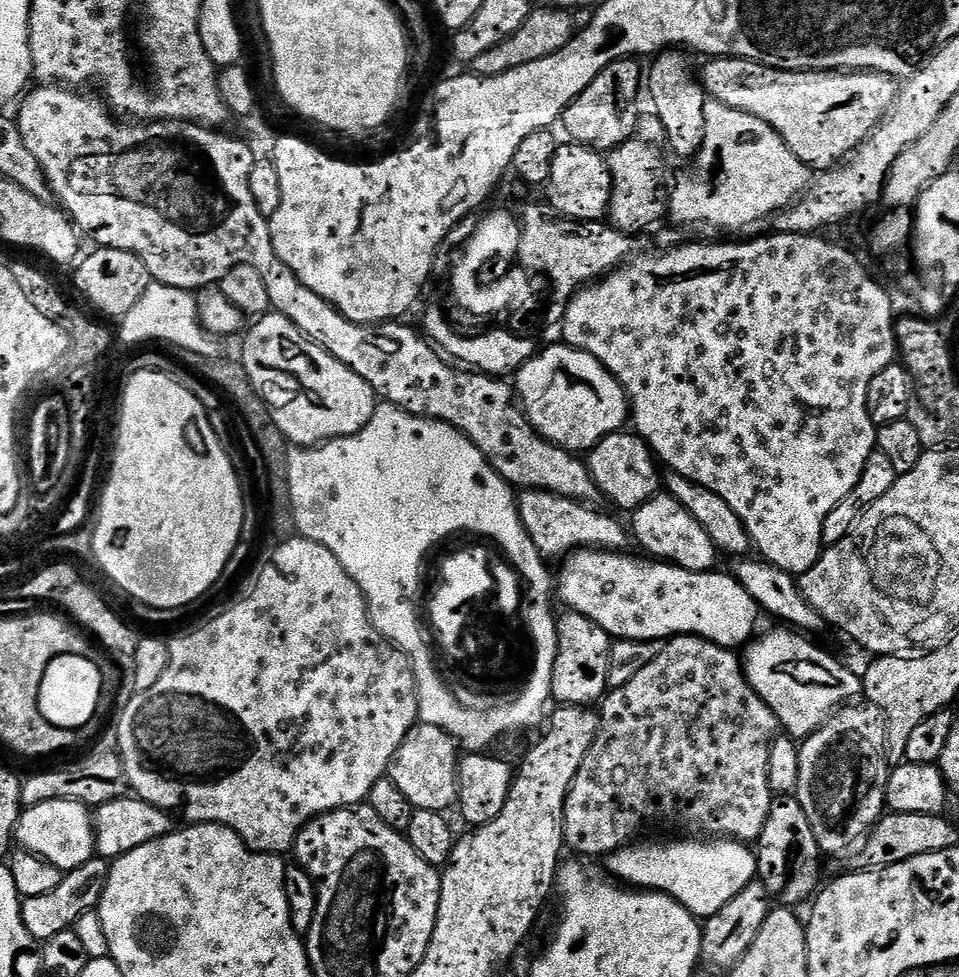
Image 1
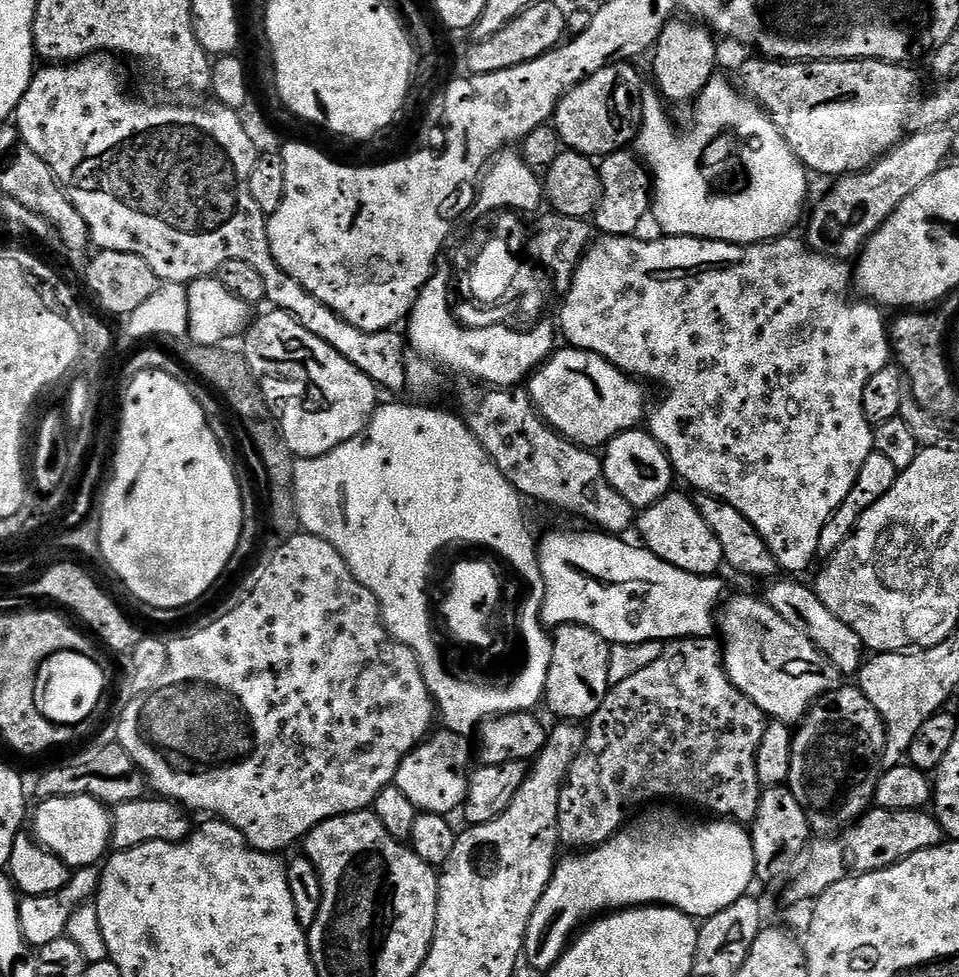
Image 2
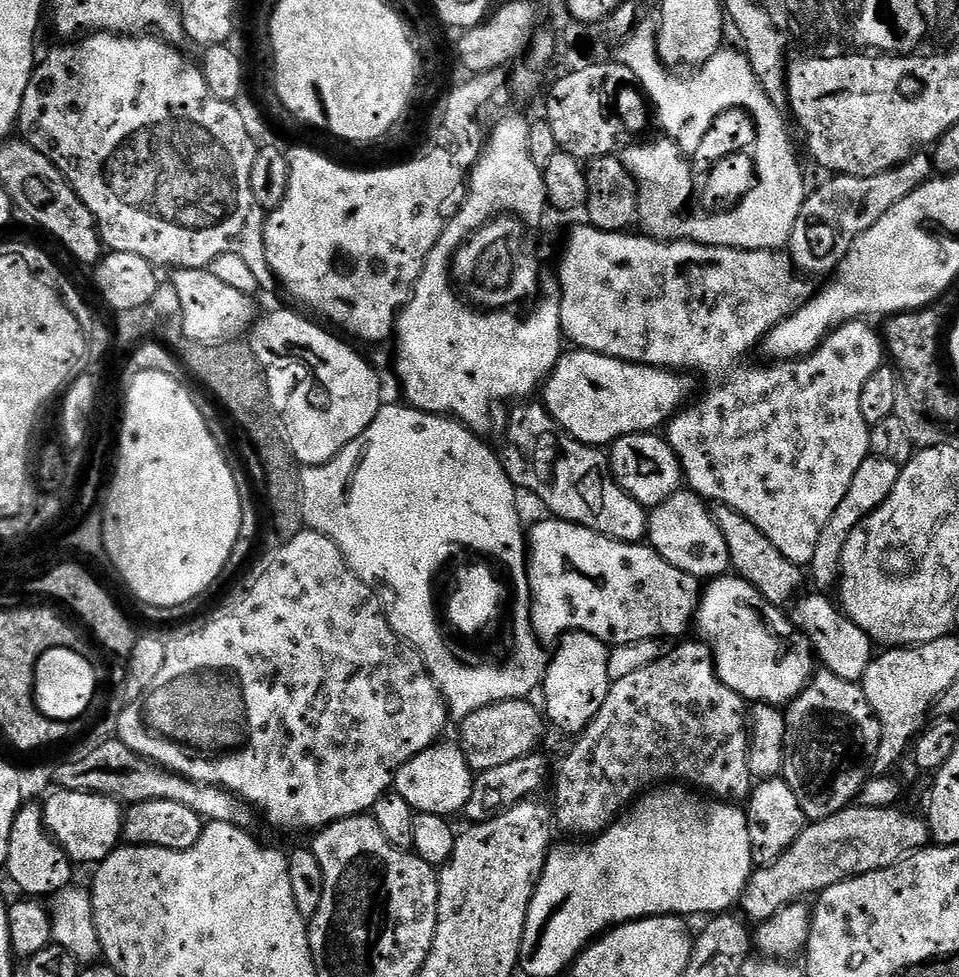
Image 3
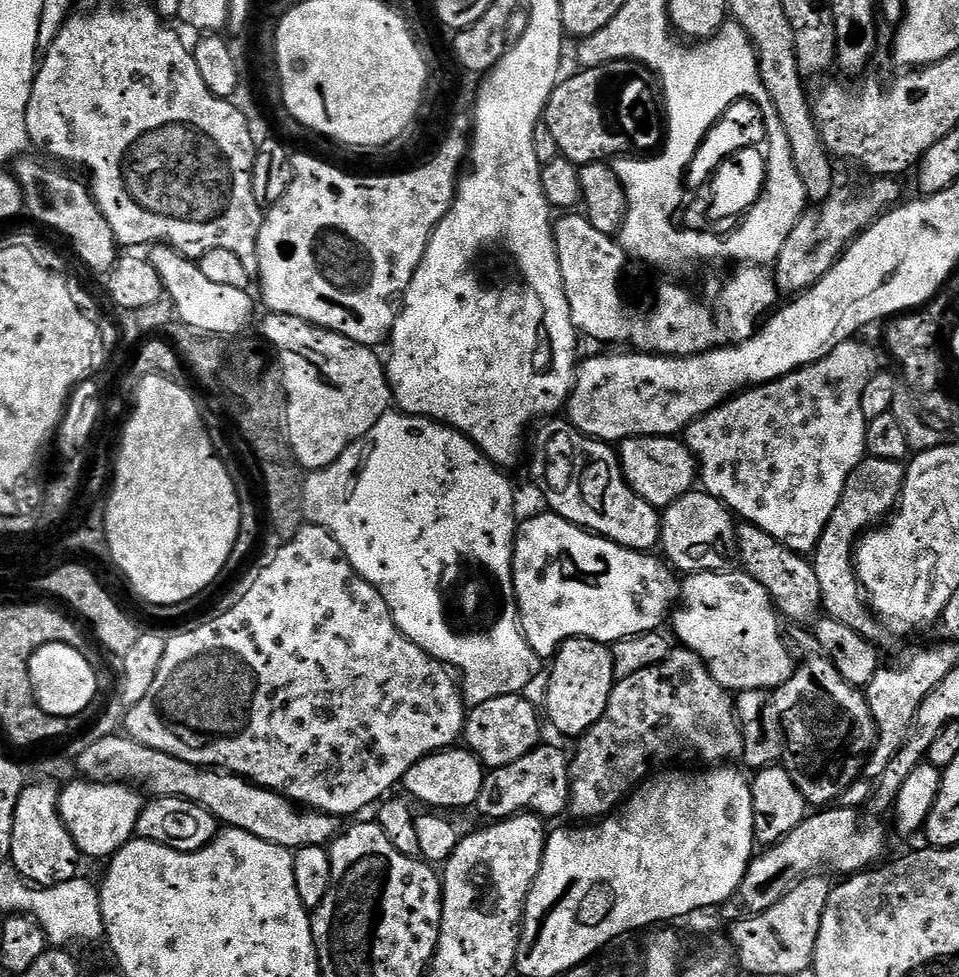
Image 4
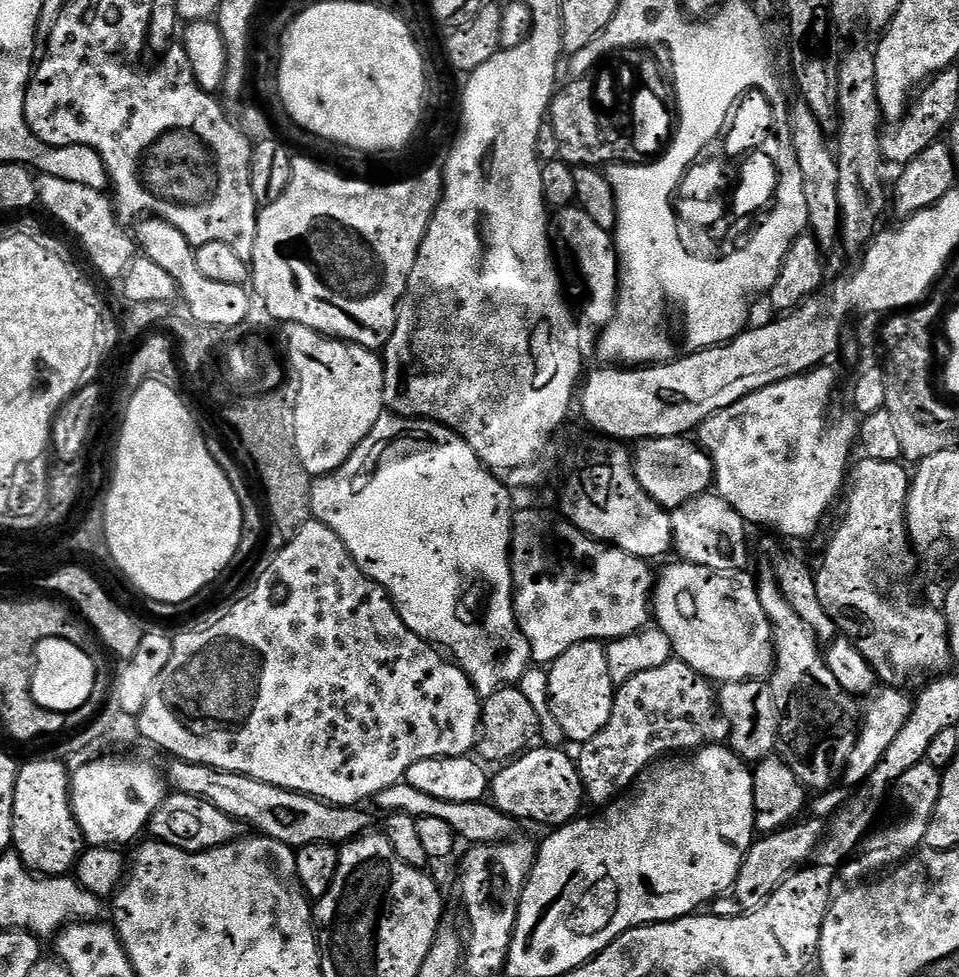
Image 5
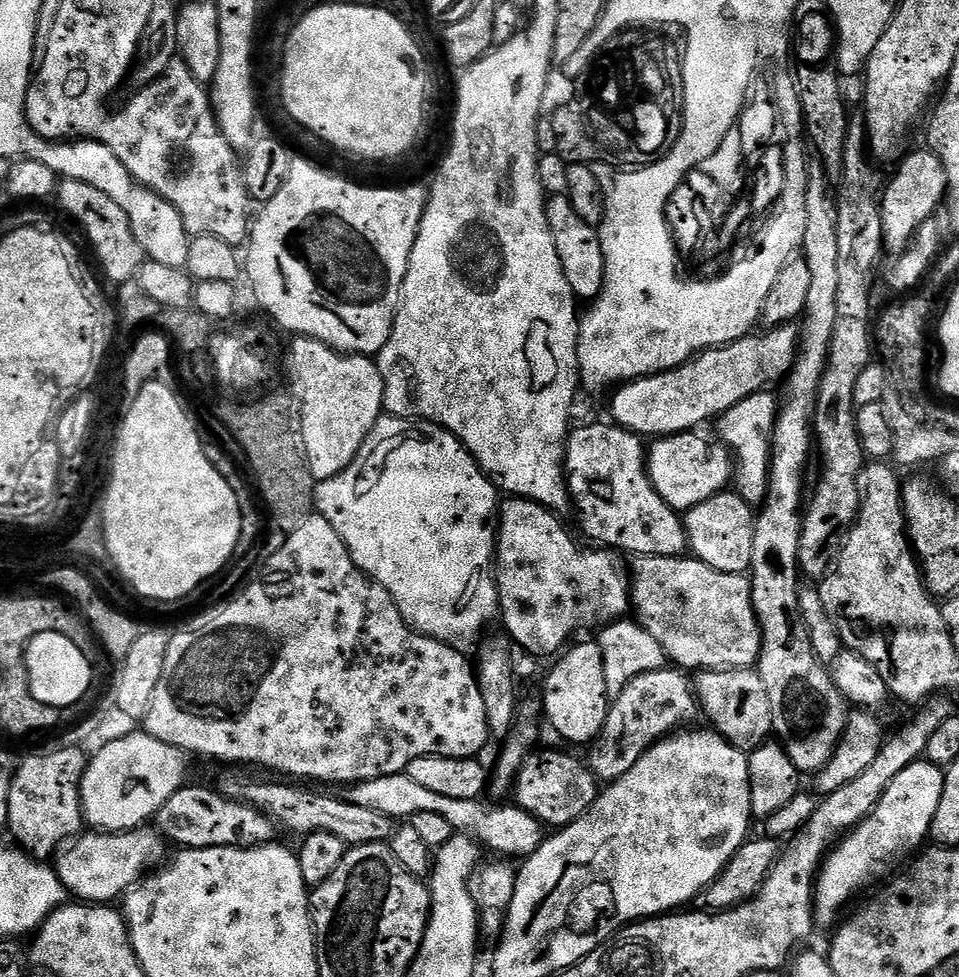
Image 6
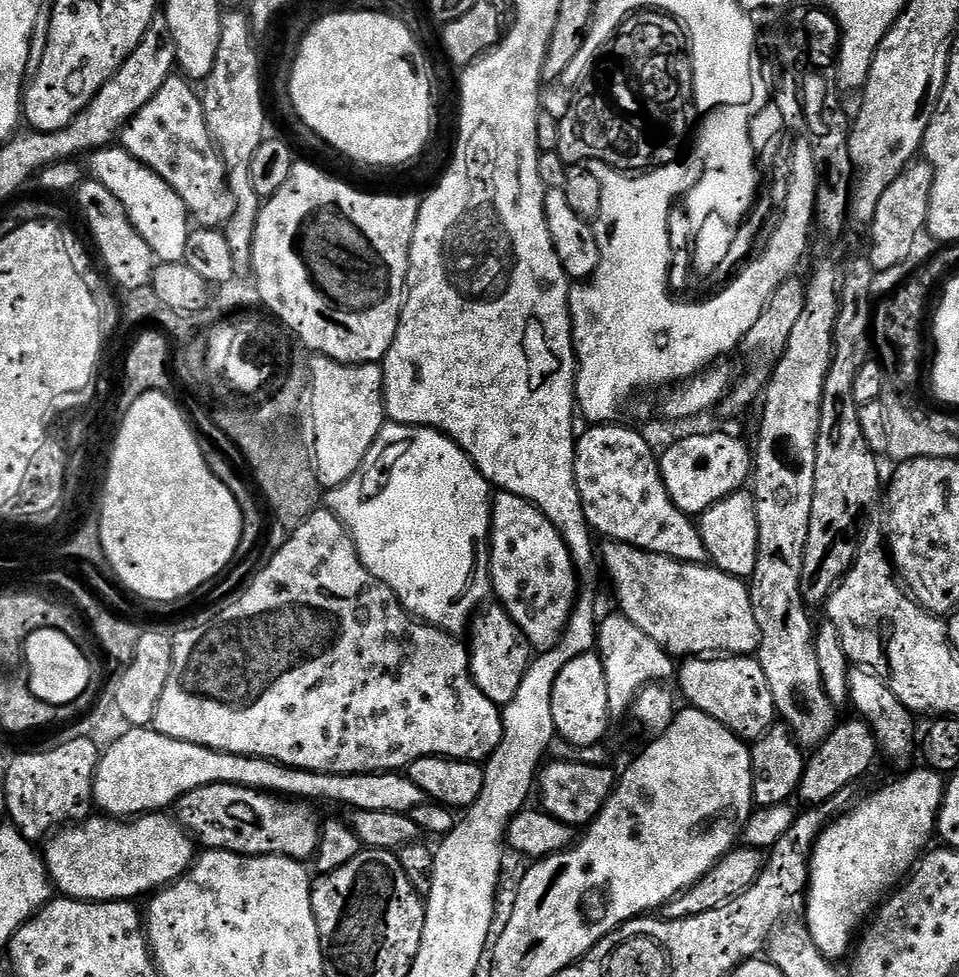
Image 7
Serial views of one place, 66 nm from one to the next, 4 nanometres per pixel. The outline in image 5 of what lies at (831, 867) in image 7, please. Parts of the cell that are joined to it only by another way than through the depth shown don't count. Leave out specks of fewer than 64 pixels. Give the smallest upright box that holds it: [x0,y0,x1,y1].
[843,762,941,882]

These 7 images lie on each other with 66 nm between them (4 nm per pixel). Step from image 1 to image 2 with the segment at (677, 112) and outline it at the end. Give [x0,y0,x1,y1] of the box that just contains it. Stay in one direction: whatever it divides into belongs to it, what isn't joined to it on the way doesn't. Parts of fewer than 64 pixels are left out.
[651,18,717,105]

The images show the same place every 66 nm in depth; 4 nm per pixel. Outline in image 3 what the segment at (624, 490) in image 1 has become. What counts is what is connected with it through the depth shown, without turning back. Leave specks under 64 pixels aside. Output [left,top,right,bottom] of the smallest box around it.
[610,432,682,509]

